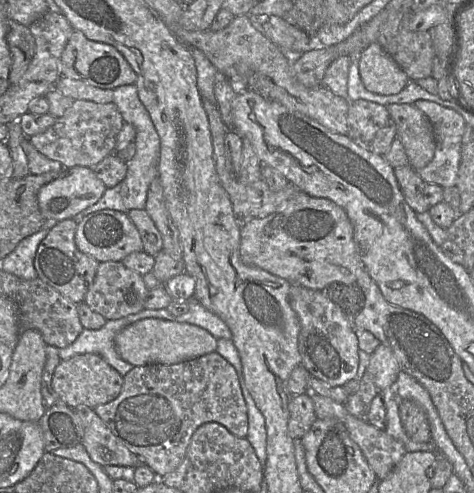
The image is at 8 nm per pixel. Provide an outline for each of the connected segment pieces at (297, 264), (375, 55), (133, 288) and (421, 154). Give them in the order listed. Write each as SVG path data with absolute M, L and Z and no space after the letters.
M302 192L284 210L242 222L239 253L246 265L261 268L291 284L323 291L332 283L356 284L358 271L364 266L353 234L353 226L343 208L328 199L315 198Z
M379 43L370 44L359 55L359 73L366 90L380 95L398 94L410 79Z
M101 262L94 281L85 296L84 303L107 321L117 320L142 311L148 291L143 276L128 269L122 262Z
M390 104L386 107L396 124L396 137L404 147L409 165L414 170L424 168L435 153L435 140L429 119L413 104Z

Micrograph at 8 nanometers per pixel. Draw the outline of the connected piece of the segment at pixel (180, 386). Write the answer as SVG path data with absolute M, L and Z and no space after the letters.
M217 351L177 364L134 366L125 376L120 394L112 401L96 406L94 411L113 435L158 477L175 470L183 461L194 432L201 425L217 422L240 438L248 432L247 405L235 368Z

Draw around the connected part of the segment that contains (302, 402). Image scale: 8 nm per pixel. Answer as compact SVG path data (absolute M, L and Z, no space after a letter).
M307 392L292 396L289 404L288 433L295 440L304 436L312 424L316 421L317 416L314 411L314 404L311 393Z

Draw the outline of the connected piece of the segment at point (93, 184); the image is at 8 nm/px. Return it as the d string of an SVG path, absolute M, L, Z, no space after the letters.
M76 166L63 169L63 174L56 180L44 185L38 192L38 203L48 223L57 223L73 219L80 212L97 203L107 187L96 176L92 168Z

